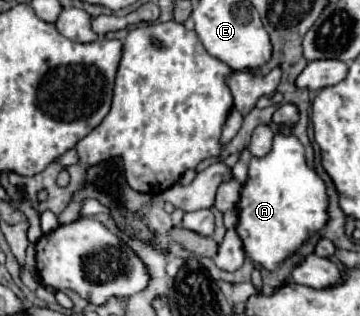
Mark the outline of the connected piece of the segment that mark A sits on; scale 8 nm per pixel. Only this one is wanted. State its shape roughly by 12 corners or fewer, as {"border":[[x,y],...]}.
{"border":[[293,132],[251,158],[237,234],[277,270],[329,222]]}

